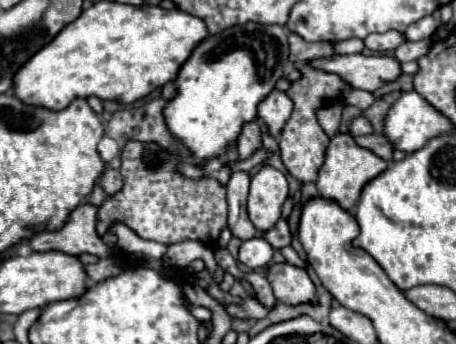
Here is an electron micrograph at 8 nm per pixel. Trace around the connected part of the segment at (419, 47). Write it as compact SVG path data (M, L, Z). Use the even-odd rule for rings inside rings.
M422 39L422 41L404 41L398 49L396 49L396 59L400 63L404 61L416 61L418 57L426 55L430 49L432 41L430 39Z

